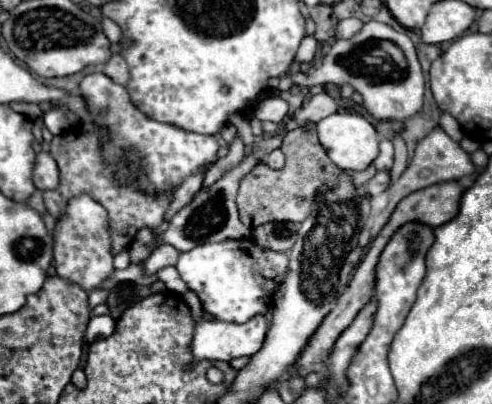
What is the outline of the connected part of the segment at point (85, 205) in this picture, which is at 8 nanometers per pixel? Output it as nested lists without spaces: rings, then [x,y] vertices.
[[[87,193],[71,197],[67,209],[61,219],[55,223],[55,245],[53,245],[53,265],[61,279],[77,283],[87,293],[99,289],[103,281],[107,281],[115,267],[113,267],[113,241],[109,233],[109,215],[107,209],[97,203]]]

